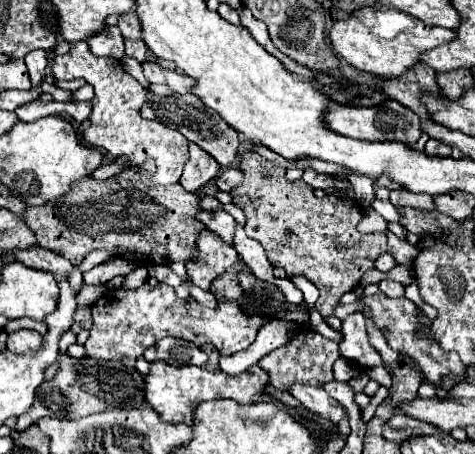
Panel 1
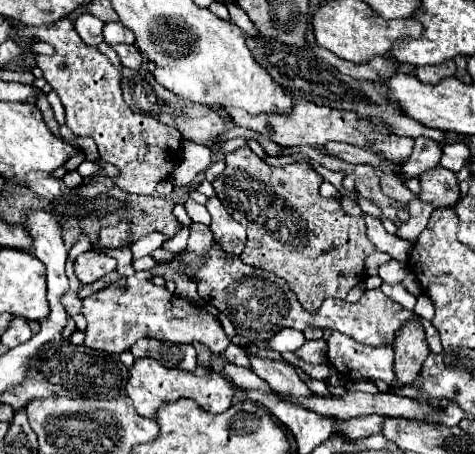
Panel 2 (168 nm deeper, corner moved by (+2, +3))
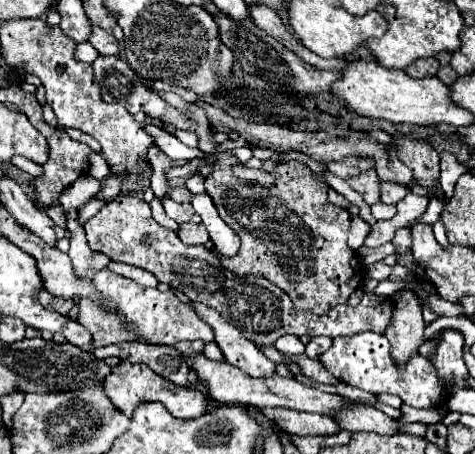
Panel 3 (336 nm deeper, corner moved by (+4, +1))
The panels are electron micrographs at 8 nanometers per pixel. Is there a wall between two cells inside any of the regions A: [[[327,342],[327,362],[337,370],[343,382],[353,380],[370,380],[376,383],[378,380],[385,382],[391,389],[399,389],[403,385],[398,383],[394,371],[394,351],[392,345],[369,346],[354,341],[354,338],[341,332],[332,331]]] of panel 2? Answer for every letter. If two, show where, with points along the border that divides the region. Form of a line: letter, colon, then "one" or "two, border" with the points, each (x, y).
A: one

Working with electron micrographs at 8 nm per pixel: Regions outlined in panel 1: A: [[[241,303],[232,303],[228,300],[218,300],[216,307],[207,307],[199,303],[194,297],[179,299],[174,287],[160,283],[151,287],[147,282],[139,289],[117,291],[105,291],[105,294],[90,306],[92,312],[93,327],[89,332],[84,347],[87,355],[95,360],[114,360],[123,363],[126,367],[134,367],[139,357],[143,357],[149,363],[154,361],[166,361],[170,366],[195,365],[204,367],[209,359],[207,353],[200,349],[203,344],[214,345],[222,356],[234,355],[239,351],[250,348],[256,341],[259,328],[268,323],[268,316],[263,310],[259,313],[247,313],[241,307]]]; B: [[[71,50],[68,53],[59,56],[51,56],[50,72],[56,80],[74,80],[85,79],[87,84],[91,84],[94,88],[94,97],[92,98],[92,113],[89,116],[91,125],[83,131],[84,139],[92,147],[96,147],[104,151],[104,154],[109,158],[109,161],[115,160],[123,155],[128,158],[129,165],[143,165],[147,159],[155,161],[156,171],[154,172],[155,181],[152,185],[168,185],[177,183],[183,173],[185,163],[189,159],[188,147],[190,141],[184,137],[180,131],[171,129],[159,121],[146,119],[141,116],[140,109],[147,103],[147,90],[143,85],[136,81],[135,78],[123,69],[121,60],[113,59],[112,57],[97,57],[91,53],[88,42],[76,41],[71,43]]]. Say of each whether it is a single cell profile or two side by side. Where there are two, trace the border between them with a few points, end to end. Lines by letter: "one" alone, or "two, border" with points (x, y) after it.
A: two, border (199, 346), (190, 340), (166, 335), (157, 340), (143, 356)
B: one

